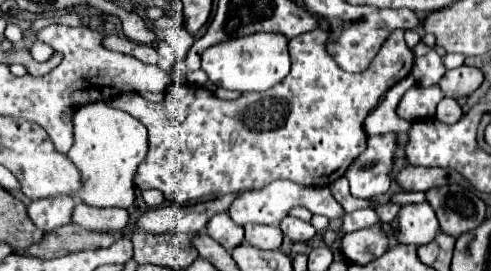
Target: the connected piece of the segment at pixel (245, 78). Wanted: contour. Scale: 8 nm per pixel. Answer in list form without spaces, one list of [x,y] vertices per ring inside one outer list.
[[[260,32],[248,34],[234,40],[220,42],[202,52],[202,70],[208,80],[220,88],[238,90],[238,92],[262,92],[276,86],[290,72],[290,54],[288,38],[280,32]]]

